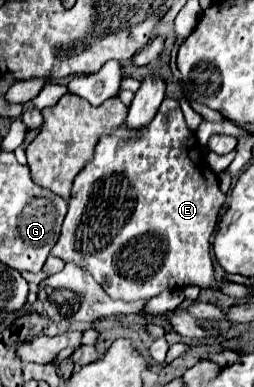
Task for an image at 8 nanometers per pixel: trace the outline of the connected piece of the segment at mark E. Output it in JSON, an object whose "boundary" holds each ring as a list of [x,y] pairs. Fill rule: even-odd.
{"boundary":[[[164,98],[152,122],[140,130],[128,130],[126,124],[100,136],[92,160],[74,178],[68,214],[52,256],[88,270],[110,298],[144,300],[162,290],[174,290],[176,284],[196,284],[208,288],[214,284],[214,266],[210,258],[210,236],[218,222],[218,212],[226,196],[218,186],[218,176],[208,168],[194,132],[186,126],[182,110],[174,98]],[[124,266],[136,266],[132,276],[124,276]]]}

